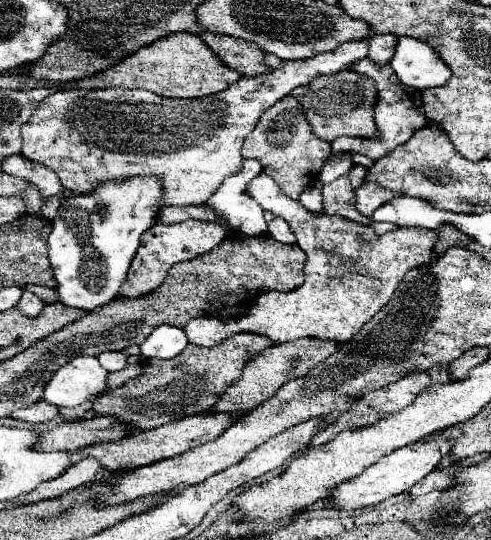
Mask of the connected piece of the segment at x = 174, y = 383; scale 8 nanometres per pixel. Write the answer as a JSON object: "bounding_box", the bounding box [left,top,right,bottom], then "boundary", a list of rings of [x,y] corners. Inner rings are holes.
{"bounding_box":[92,334,272,430],"boundary":[[[234,334],[214,348],[188,344],[170,360],[144,360],[140,376],[128,380],[114,392],[94,398],[92,410],[96,416],[114,416],[120,422],[130,424],[130,430],[152,430],[176,418],[202,414],[210,410],[210,406],[218,402],[220,394],[240,378],[246,362],[268,346],[272,346],[272,340],[260,334]]]}

